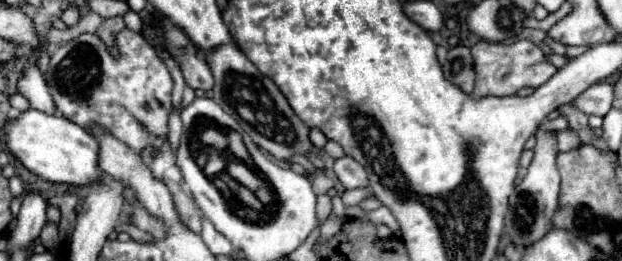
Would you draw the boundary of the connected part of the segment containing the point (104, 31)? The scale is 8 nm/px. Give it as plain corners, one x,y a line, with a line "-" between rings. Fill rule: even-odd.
117,16
117,18
107,18
107,20
103,20
103,24
97,28
97,36
107,44
107,48
111,50
111,52
115,52
115,36
117,36
117,32
121,32
125,28
125,22
123,22
123,18
121,16

